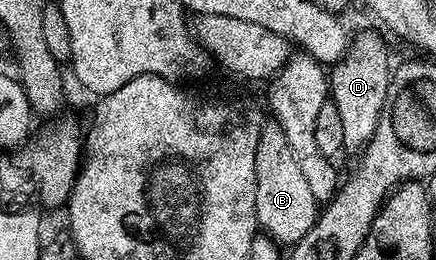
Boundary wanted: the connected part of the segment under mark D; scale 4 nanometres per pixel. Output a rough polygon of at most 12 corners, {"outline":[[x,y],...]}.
{"outline":[[365,29],[329,71],[344,150],[358,154],[378,126],[391,64]]}

